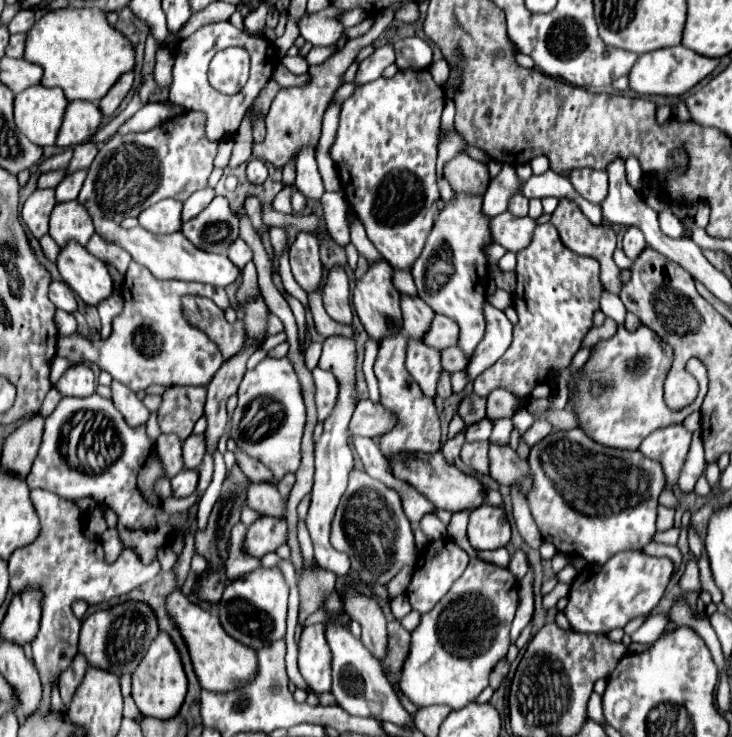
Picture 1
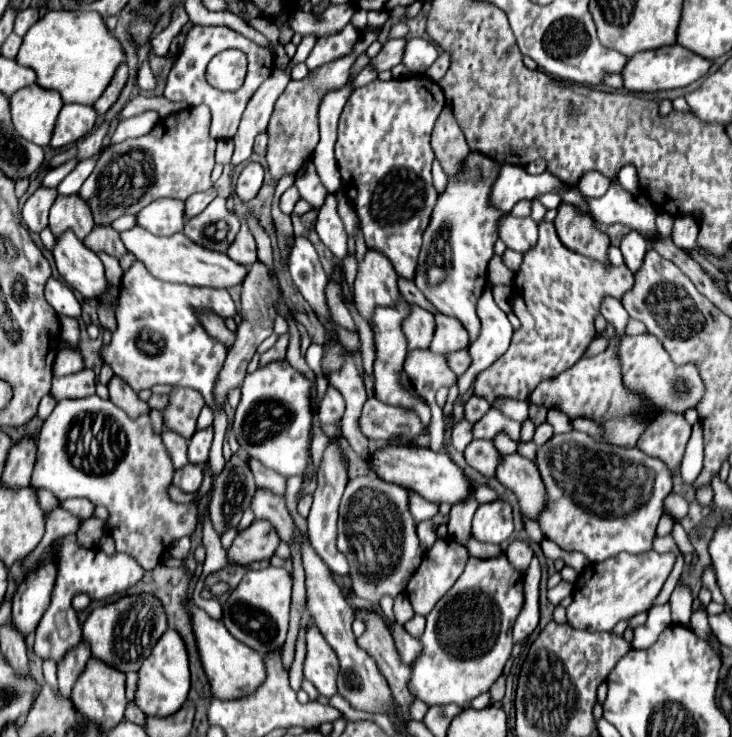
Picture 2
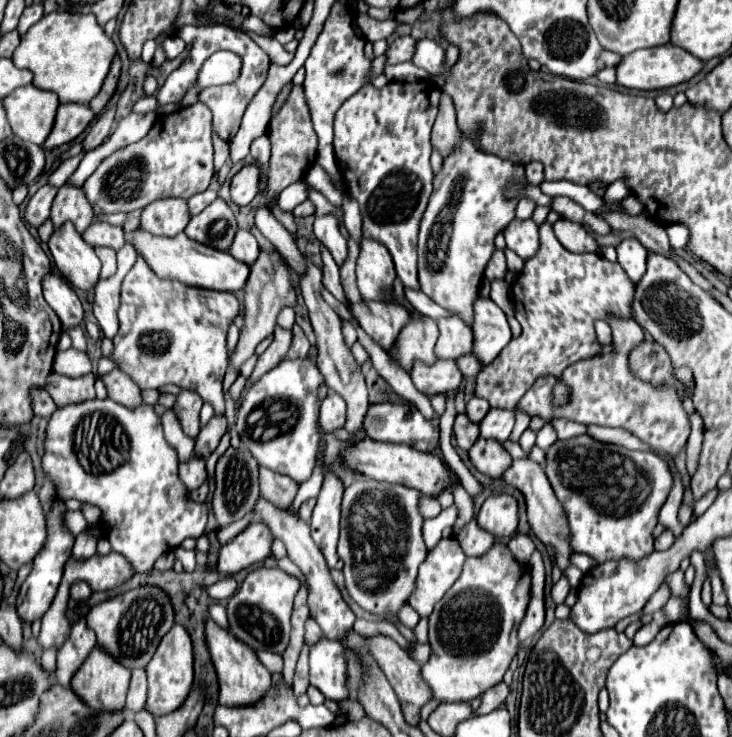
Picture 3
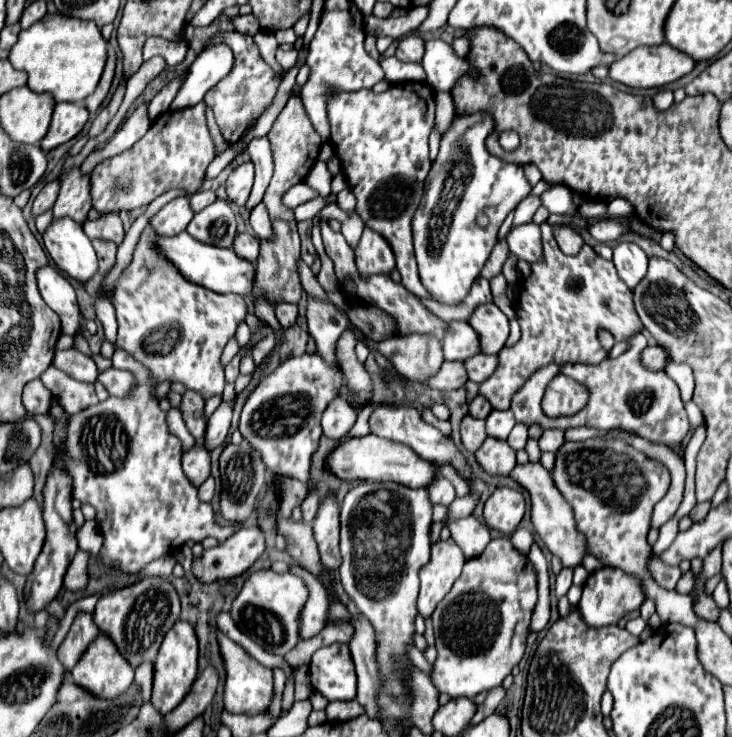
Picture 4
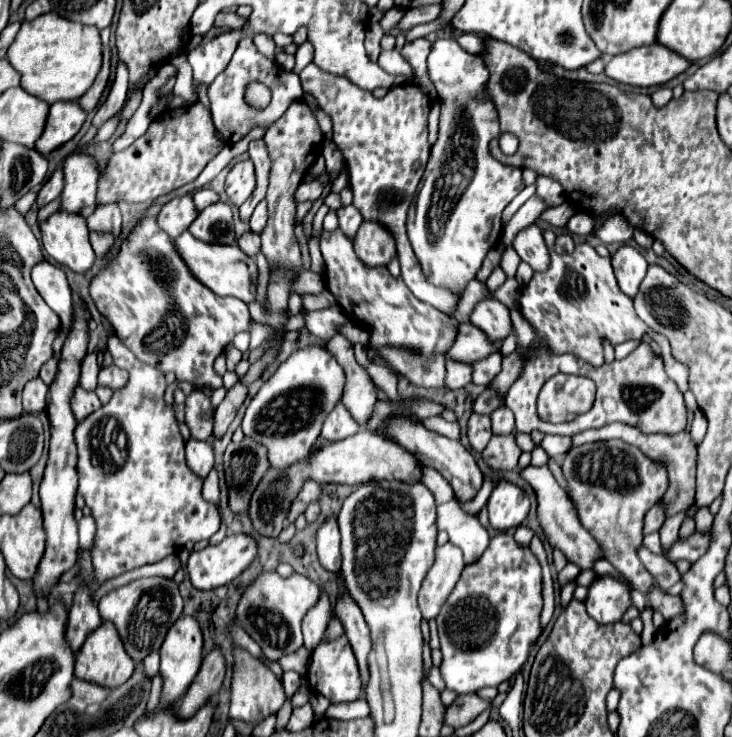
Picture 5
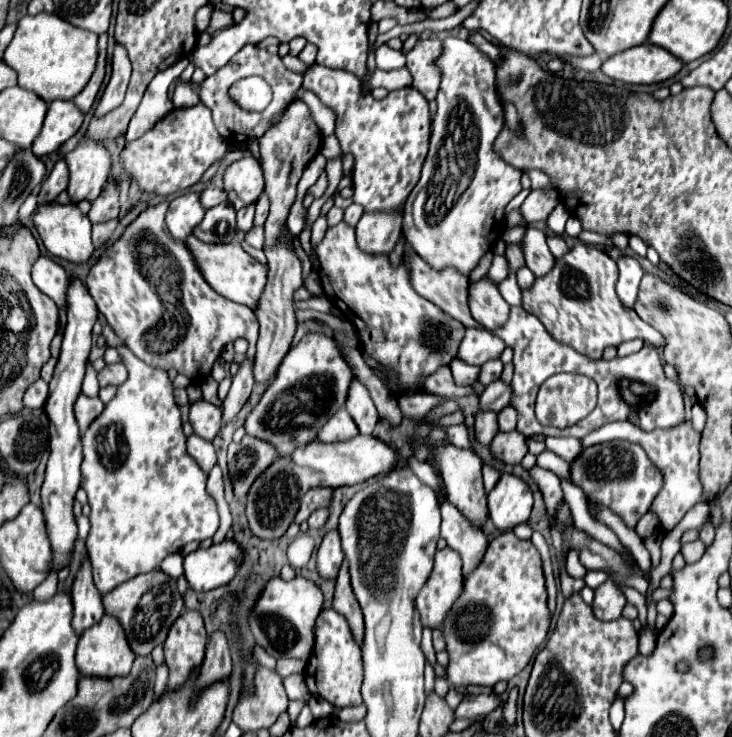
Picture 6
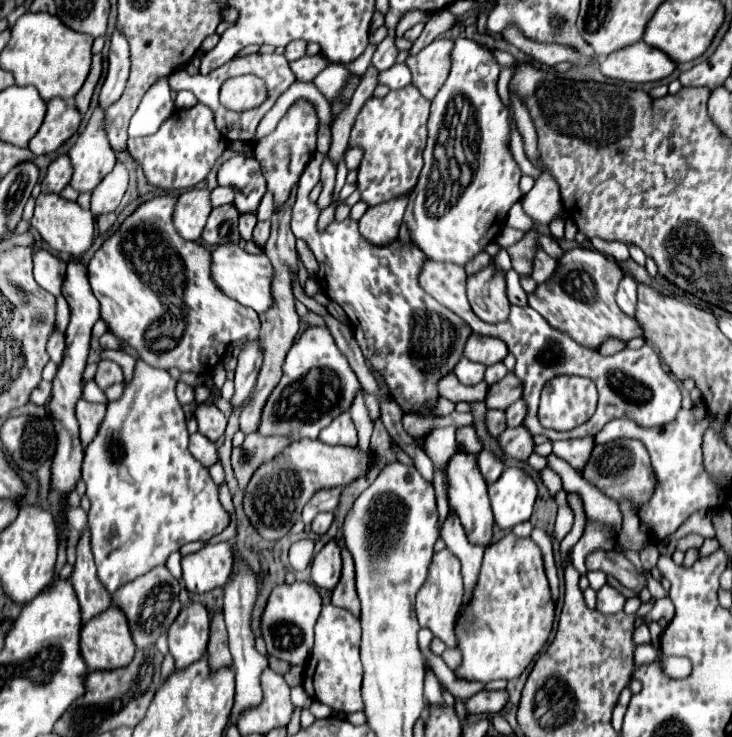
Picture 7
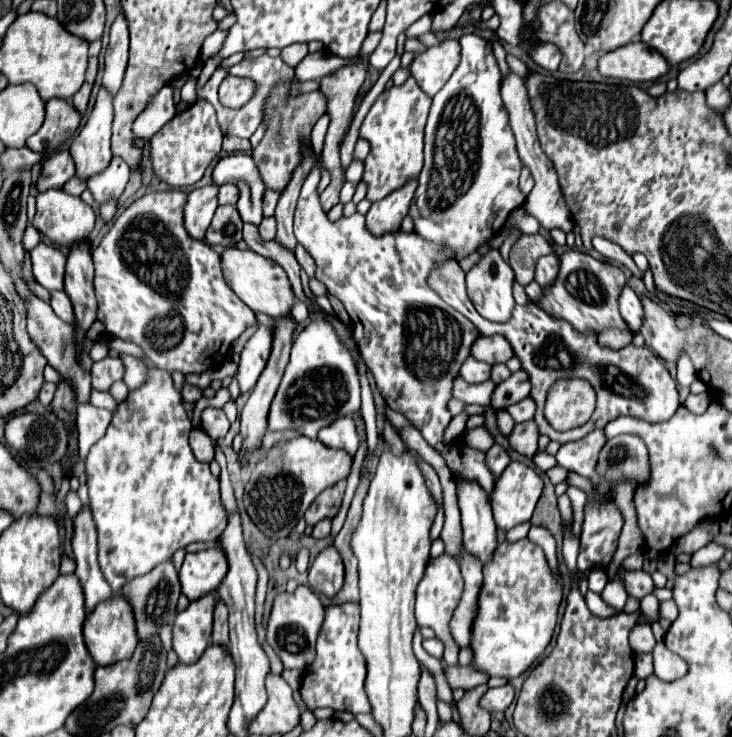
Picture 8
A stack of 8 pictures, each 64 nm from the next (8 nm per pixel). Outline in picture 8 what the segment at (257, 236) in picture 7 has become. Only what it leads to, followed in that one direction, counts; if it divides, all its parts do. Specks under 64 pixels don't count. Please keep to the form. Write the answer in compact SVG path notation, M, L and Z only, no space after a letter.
M274 216L264 218L262 224L260 224L260 228L258 228L258 232L260 232L260 236L264 240L274 240L274 236L276 236L276 218Z

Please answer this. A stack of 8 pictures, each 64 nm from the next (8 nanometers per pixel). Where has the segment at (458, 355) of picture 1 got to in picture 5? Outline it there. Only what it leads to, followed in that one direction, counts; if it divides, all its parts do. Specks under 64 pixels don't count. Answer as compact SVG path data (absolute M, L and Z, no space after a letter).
M496 352L480 362L474 362L472 368L474 368L474 374L472 374L472 382L474 384L482 384L482 386L488 386L494 376L500 372L500 364L502 364L502 356Z

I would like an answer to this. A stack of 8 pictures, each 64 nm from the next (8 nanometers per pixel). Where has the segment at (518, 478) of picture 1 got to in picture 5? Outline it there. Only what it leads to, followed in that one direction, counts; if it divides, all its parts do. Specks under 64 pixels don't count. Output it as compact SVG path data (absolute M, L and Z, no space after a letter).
M528 466L522 470L522 476L524 480L534 488L536 496L538 496L538 520L540 520L540 526L546 534L546 538L550 540L552 548L560 548L566 558L574 564L578 564L580 568L594 568L594 562L600 560L600 544L596 544L596 540L592 540L592 536L586 532L586 528L578 522L578 516L576 516L576 510L568 498L568 494L560 488L560 484L556 482L556 478L552 476L550 468L548 466Z

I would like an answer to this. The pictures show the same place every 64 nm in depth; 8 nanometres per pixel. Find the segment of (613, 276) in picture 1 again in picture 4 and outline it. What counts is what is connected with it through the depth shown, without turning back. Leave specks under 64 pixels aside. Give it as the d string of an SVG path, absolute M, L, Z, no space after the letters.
M554 226L554 236L558 242L558 248L564 254L576 254L584 244L580 234L576 230L572 230L570 226Z

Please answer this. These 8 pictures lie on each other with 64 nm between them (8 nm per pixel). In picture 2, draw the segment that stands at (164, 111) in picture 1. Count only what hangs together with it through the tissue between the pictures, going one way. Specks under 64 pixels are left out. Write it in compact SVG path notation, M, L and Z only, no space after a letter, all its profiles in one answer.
M144 112L144 114L138 114L138 116L132 116L132 118L126 118L118 124L118 128L114 130L114 134L110 136L110 140L104 144L118 144L120 140L128 140L128 138L138 138L138 136L144 136L148 134L150 128L156 126L156 122L160 120L160 116L156 112Z

